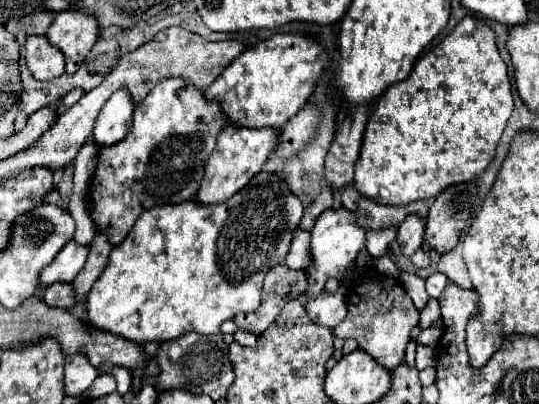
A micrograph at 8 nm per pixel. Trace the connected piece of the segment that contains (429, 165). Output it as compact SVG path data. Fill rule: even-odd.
M465 16L465 18L453 28L453 32L451 32L445 40L431 52L427 52L419 59L419 62L415 64L415 68L413 68L413 72L409 74L407 80L389 86L387 92L385 92L385 94L379 98L379 102L375 104L375 108L373 108L373 112L371 112L371 116L369 116L367 128L365 128L365 138L363 138L363 146L361 146L361 156L359 156L357 164L355 164L355 188L359 190L361 196L371 198L371 200L379 200L378 202L380 204L389 204L389 206L405 206L405 204L409 204L409 202L417 202L417 200L423 200L423 198L437 198L445 188L455 186L455 184L469 182L469 180L473 180L475 176L479 176L479 174L489 166L489 162L491 162L493 156L495 156L497 142L499 142L499 138L501 138L501 132L503 132L503 128L505 128L505 124L507 124L511 112L513 112L511 80L509 80L509 74L507 74L507 66L505 66L505 62L501 60L499 50L497 50L497 46L495 46L493 30L491 30L483 20L473 18L473 16Z

